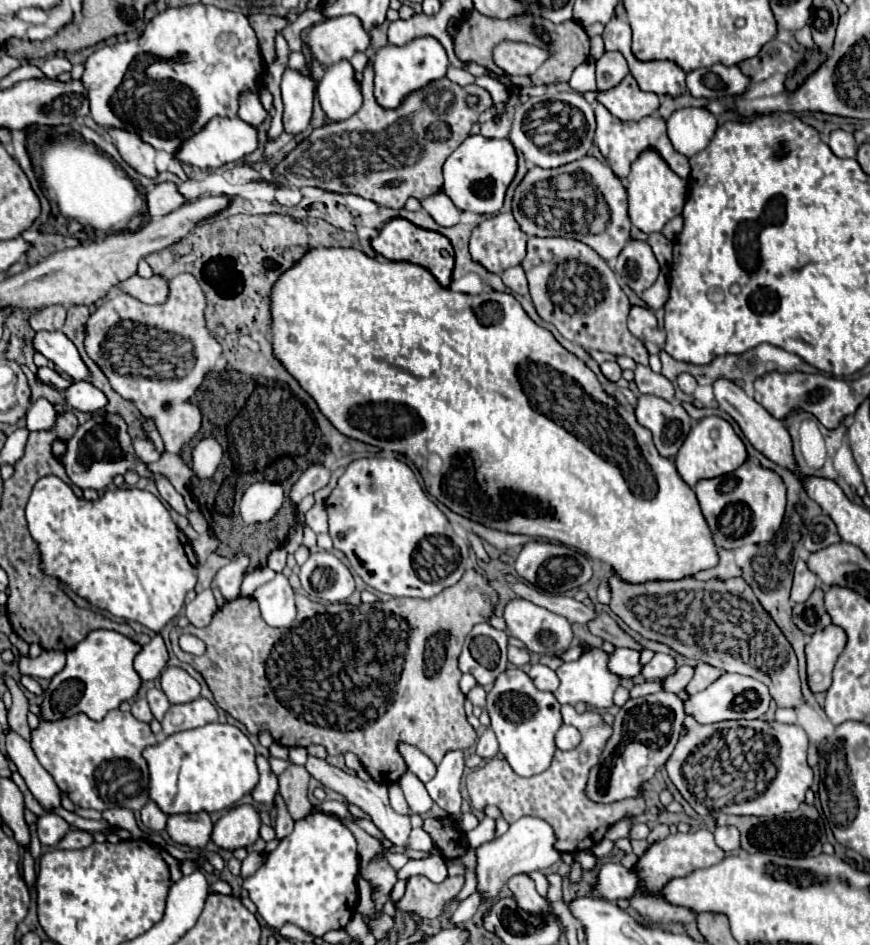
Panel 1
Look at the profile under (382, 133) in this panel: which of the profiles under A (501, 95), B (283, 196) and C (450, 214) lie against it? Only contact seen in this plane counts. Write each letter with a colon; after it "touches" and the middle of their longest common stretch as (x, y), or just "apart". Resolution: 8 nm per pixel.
A: touches (486, 90)
B: touches (290, 186)
C: touches (431, 194)

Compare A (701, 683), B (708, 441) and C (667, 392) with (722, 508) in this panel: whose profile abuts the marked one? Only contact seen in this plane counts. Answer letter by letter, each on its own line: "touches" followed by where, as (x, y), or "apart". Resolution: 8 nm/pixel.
A: apart
B: touches (720, 474)
C: apart

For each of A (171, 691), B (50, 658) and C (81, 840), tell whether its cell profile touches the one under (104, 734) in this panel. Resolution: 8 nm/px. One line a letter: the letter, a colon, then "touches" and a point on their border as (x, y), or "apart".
A: apart
B: apart
C: apart

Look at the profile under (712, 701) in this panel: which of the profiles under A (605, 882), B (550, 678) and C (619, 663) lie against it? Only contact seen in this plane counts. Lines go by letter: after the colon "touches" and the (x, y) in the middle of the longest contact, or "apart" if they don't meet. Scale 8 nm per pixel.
A: apart
B: apart
C: apart

